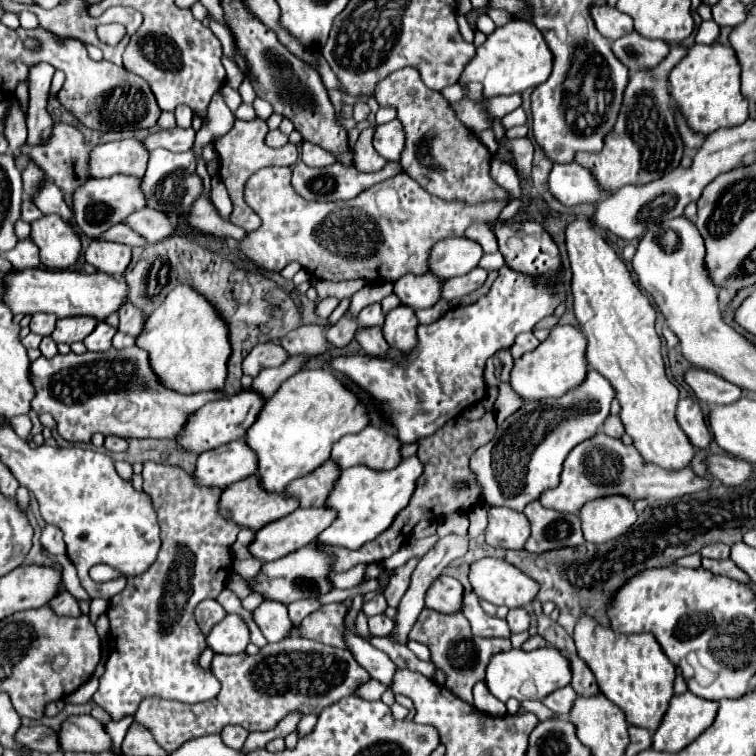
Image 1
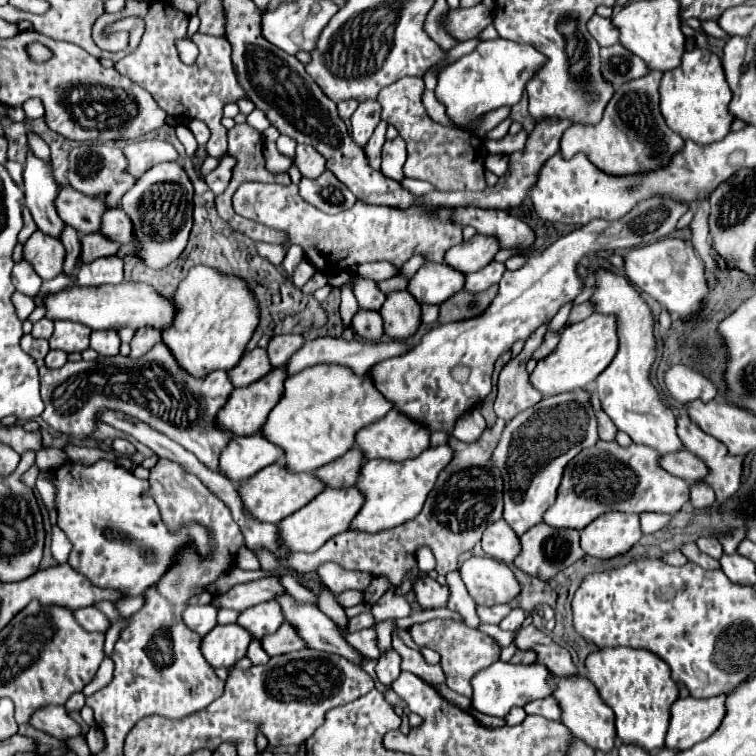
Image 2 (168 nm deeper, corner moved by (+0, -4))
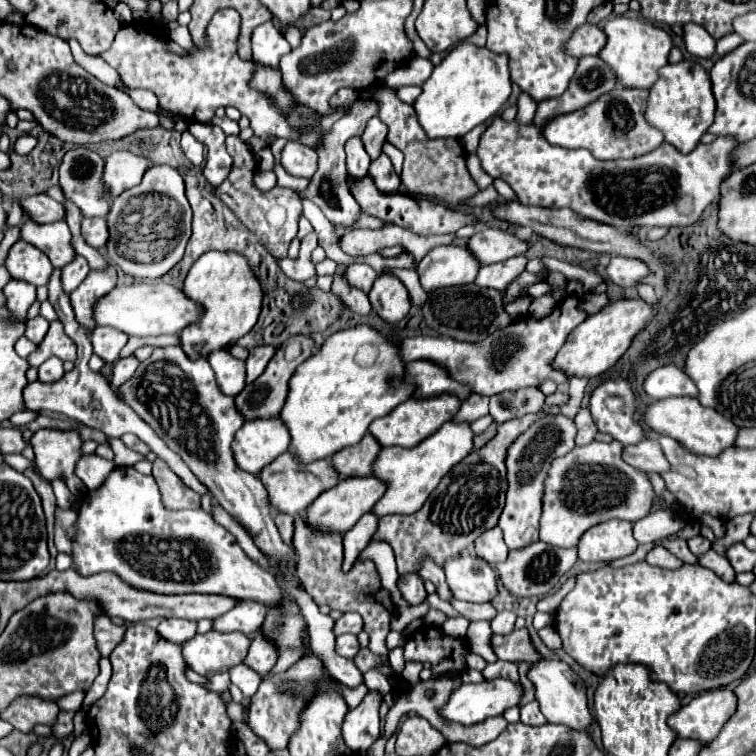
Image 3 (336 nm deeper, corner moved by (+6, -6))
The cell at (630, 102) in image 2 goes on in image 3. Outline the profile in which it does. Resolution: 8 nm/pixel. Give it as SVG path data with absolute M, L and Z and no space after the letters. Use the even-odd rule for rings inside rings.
M614 87L612 91L600 95L594 103L588 103L588 107L550 119L542 127L542 135L558 147L588 149L596 159L632 159L644 155L664 141L664 135L644 121L646 97L648 91Z

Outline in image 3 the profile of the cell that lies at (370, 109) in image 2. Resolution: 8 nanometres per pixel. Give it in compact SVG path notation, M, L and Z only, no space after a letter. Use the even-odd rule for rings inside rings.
M352 137L346 143L346 167L348 167L348 175L352 179L364 179L364 175L368 175L368 165L370 165L370 157L364 151L364 145L362 145L360 137Z

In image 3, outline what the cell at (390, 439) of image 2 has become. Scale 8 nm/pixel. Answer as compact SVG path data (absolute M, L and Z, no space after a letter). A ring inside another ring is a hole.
M440 393L428 399L408 399L404 403L400 403L400 407L396 407L396 411L376 419L376 423L372 423L372 427L368 429L382 447L390 447L390 445L400 445L400 447L414 447L418 445L422 439L426 439L428 435L436 433L436 429L440 429L446 421L452 421L452 417L458 413L460 409L460 399L452 393Z

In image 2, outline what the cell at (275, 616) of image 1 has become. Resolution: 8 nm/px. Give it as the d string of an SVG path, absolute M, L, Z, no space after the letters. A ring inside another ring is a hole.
M266 601L266 603L254 605L246 611L242 611L236 623L242 625L244 629L248 629L252 633L252 637L256 637L256 639L266 637L270 633L276 633L278 627L284 623L282 607L276 601Z

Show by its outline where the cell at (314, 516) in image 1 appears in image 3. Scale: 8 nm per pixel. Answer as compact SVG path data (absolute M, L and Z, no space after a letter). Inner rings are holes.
M368 475L364 479L340 479L340 483L328 491L324 491L302 515L306 519L306 523L310 527L316 527L320 531L350 531L356 521L372 511L372 507L376 505L376 499L380 499L380 495L384 495L386 487L382 479L376 479L374 475Z

